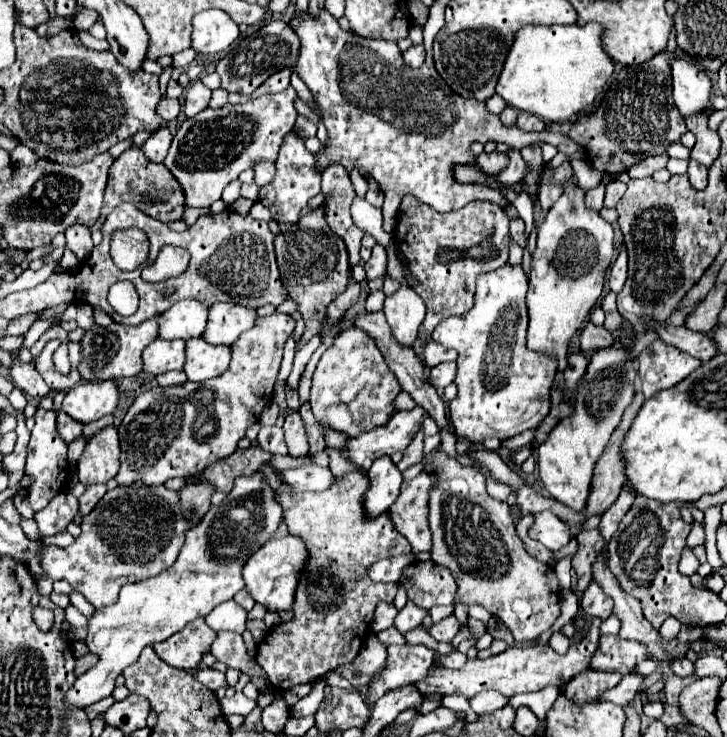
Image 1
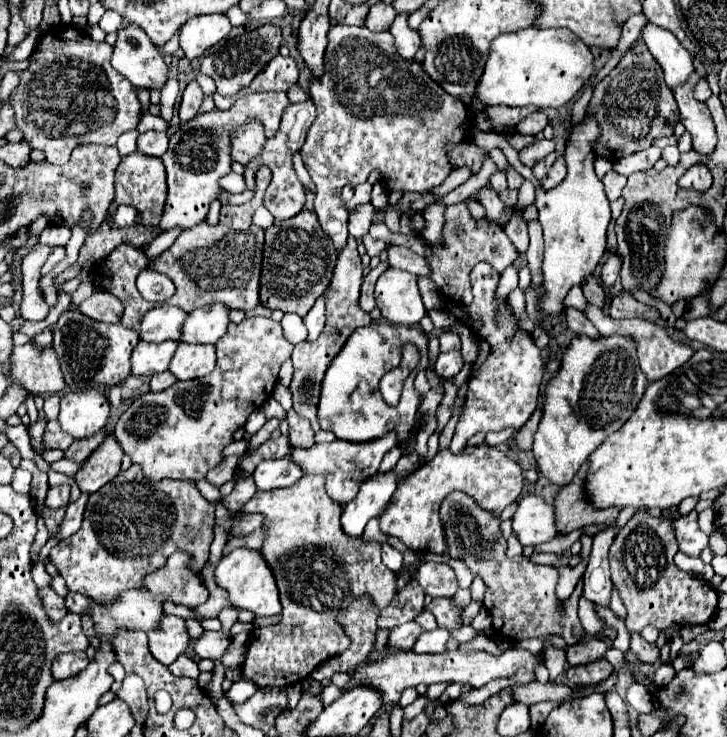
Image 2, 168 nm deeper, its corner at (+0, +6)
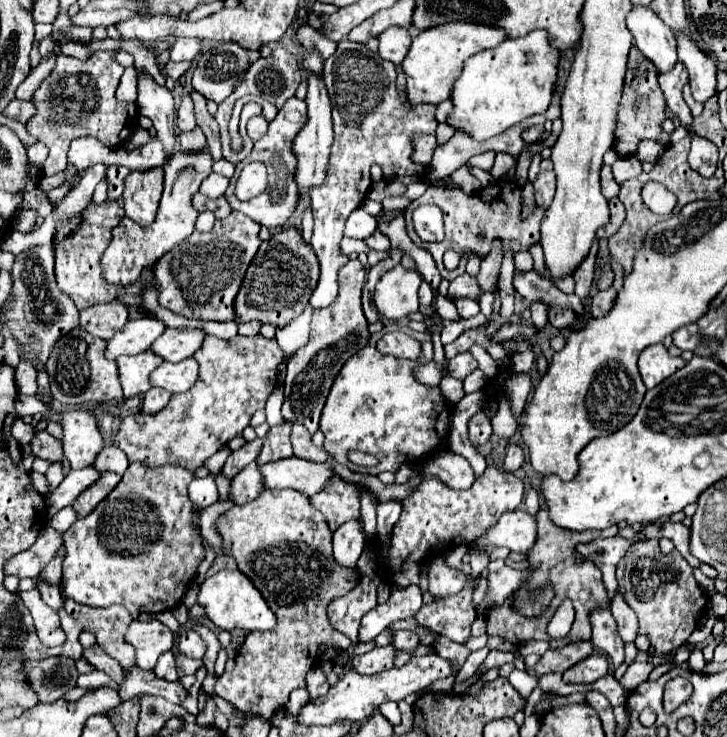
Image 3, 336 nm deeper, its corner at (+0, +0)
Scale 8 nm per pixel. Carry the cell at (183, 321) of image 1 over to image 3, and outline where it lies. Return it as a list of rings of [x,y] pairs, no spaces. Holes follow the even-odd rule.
[[[151,316],[151,318],[137,318],[137,320],[127,320],[127,324],[117,330],[113,338],[107,340],[105,346],[105,358],[115,360],[119,356],[131,356],[145,352],[155,338],[159,338],[165,330],[165,324]]]

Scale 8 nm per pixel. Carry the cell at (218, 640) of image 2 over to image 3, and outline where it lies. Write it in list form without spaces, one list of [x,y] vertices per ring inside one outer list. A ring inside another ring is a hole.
[[[181,628],[179,634],[177,634],[177,642],[175,642],[175,648],[189,656],[189,658],[203,658],[205,654],[205,642],[201,640],[201,636],[197,632],[193,632],[191,628]]]

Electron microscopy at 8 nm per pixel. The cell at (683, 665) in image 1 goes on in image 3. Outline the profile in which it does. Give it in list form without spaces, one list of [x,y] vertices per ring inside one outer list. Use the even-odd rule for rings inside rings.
[[[615,592],[613,600],[611,600],[611,614],[617,622],[617,632],[623,638],[623,642],[633,642],[637,638],[637,616],[635,612],[627,606],[627,602],[623,600],[623,596],[619,592]]]

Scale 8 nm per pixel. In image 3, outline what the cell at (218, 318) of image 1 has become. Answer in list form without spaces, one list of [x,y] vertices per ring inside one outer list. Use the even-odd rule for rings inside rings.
[[[165,328],[165,334],[161,334],[161,338],[157,338],[149,350],[165,362],[181,362],[201,348],[203,338],[205,334],[201,330]]]

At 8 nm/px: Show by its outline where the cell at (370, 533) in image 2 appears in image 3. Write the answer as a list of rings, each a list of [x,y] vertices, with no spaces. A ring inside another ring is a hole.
[[[371,552],[361,554],[357,568],[361,574],[361,582],[349,594],[335,598],[327,610],[331,626],[343,632],[347,638],[351,638],[353,644],[357,642],[357,628],[361,618],[369,610],[373,610],[373,606],[377,606],[377,586],[379,586],[379,578],[375,574],[375,560]]]

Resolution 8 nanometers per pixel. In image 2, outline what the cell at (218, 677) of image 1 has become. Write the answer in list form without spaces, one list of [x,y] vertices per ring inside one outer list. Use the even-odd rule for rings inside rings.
[[[179,656],[171,666],[169,670],[175,674],[175,676],[189,676],[189,678],[197,678],[201,672],[199,672],[199,666],[197,662],[193,662],[189,656]]]

